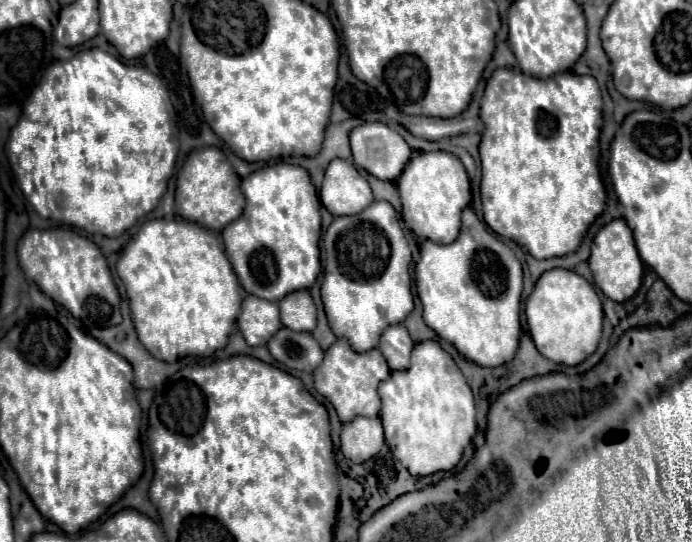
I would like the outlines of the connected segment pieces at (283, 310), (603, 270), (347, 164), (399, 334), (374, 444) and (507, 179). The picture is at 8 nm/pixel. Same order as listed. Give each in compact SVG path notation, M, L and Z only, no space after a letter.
M308 290L292 292L280 302L280 320L286 328L296 332L310 332L316 328L316 306Z
M616 218L600 228L592 242L592 254L588 258L590 270L594 274L594 284L614 302L624 302L640 288L642 282L642 260L638 256L632 230L624 218Z
M332 160L326 168L320 200L332 216L358 214L374 202L372 188L350 160Z
M394 324L380 336L380 352L392 370L406 370L410 366L412 348L414 342L404 324Z
M356 416L342 426L340 450L352 462L366 462L384 446L384 432L380 418Z
M498 68L486 82L480 118L486 126L478 144L482 162L480 192L486 224L496 234L524 246L538 260L574 252L606 202L596 164L602 128L602 96L596 80L572 72L542 80L528 76L518 68Z

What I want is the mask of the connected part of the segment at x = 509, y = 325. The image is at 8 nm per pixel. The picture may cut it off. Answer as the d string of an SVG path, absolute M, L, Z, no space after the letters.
M466 208L466 210L462 212L462 230L460 230L460 236L458 236L452 244L436 244L436 242L432 242L432 240L424 240L424 242L420 244L420 254L422 254L422 258L420 258L420 262L416 264L416 290L418 290L418 298L420 298L422 306L424 306L424 322L426 322L438 336L442 336L442 338L446 338L448 342L452 342L452 344L456 346L456 350L458 350L464 358L476 362L478 366L494 368L494 366L500 366L500 364L512 360L512 358L514 358L514 352L516 352L516 348L518 348L518 340L520 340L522 264L520 264L520 260L516 258L516 254L514 254L504 242L500 242L500 240L490 232L490 228L488 228L482 220L478 220L478 216L476 216L474 212L470 212L472 208Z

